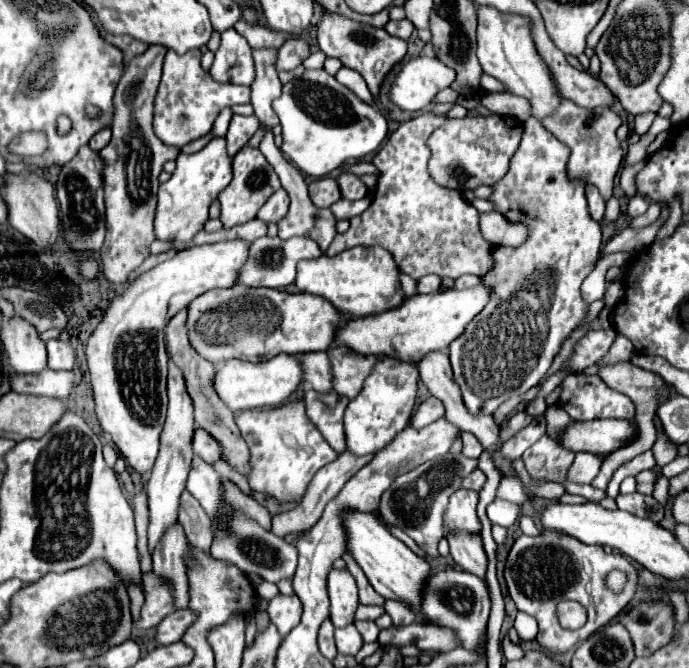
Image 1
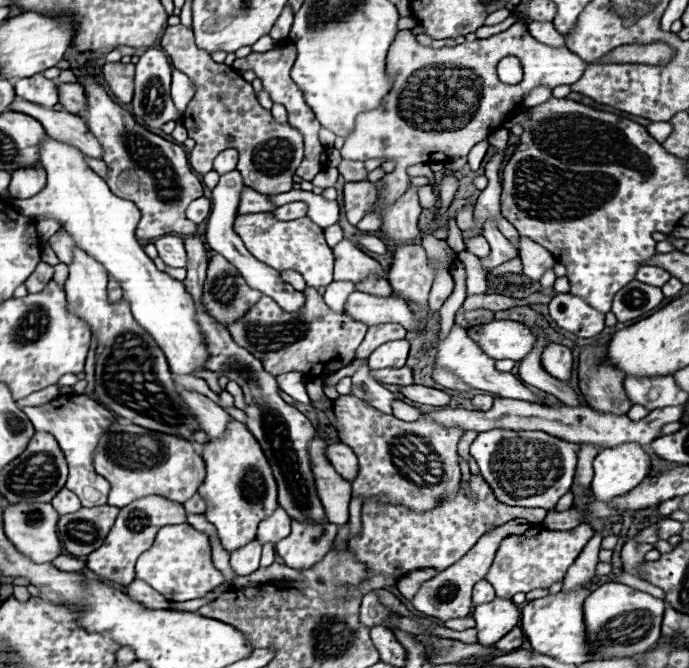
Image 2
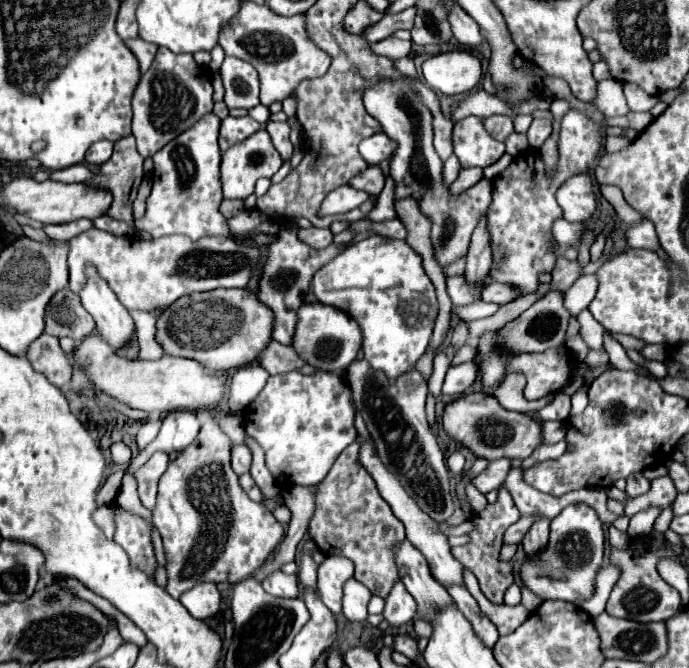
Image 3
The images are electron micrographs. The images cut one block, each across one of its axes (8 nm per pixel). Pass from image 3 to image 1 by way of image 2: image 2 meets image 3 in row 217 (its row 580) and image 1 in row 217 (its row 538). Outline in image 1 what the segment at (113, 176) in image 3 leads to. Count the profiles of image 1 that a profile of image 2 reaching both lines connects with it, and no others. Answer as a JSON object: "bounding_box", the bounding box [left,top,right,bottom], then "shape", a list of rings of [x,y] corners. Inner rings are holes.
{"bounding_box":[100,46,178,284],"shape":[[[150,46],[144,54],[130,58],[124,76],[114,94],[114,122],[112,140],[100,152],[108,170],[104,170],[104,206],[106,206],[106,240],[100,250],[104,276],[114,284],[124,284],[130,270],[138,268],[150,254],[148,246],[154,236],[154,212],[158,194],[158,174],[166,160],[178,156],[178,148],[160,142],[152,130],[152,106],[160,84],[162,62],[166,56],[164,46]]]}

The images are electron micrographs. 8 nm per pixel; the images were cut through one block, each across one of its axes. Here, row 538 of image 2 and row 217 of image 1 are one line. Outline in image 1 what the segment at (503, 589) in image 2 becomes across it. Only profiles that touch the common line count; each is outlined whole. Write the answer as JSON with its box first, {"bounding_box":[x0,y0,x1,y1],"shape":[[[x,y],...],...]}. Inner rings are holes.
{"bounding_box":[448,118,602,414],"shape":[[[530,118],[524,122],[520,148],[514,152],[506,176],[490,186],[492,194],[488,202],[494,204],[494,210],[508,222],[524,224],[530,232],[528,240],[516,248],[502,244],[496,246],[496,252],[492,252],[492,272],[482,276],[482,284],[492,292],[492,296],[482,312],[468,322],[468,328],[448,346],[454,380],[460,386],[464,402],[472,414],[494,414],[494,410],[510,396],[522,396],[536,386],[552,366],[562,342],[586,314],[588,304],[580,296],[580,284],[598,262],[602,230],[588,214],[584,180],[572,180],[568,176],[568,156],[568,146],[544,130],[538,120]]]}

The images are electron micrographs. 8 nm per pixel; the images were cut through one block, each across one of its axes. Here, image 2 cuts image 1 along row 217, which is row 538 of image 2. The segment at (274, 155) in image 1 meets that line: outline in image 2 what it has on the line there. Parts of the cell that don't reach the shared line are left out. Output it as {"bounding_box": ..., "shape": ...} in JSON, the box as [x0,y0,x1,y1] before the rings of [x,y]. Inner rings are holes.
{"bounding_box":[276,520,338,570],"shape":[[[292,520],[292,532],[288,538],[276,544],[276,552],[278,556],[284,558],[284,562],[290,568],[296,570],[310,568],[332,550],[336,532],[338,532],[336,524],[314,526],[314,524],[300,524]]]}

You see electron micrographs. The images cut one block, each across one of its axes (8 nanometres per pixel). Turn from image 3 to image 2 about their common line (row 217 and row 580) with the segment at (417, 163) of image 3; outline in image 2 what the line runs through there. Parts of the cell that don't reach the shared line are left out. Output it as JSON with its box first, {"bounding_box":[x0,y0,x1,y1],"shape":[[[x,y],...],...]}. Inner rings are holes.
{"bounding_box":[412,520,530,620],"shape":[[[510,520],[508,524],[498,526],[494,532],[484,534],[466,556],[462,556],[456,564],[452,564],[452,568],[442,570],[440,574],[436,574],[434,578],[430,578],[428,582],[424,582],[420,586],[420,590],[412,598],[414,608],[428,614],[428,616],[440,618],[440,620],[452,620],[452,618],[468,616],[468,612],[472,608],[472,588],[476,582],[486,578],[486,572],[494,560],[494,552],[496,552],[496,546],[500,544],[500,540],[506,536],[512,536],[512,534],[524,534],[526,530],[530,530],[528,520]]]}

